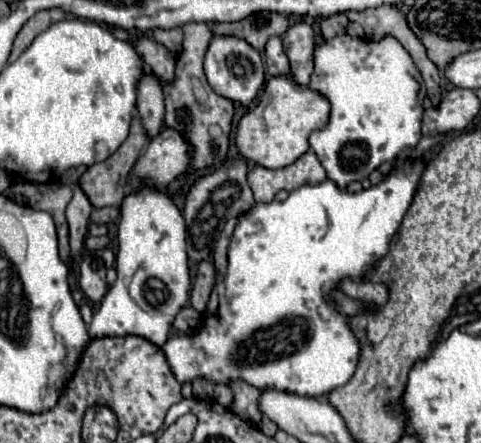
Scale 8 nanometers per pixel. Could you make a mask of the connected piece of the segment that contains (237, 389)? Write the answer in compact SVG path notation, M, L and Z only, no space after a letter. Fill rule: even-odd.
M236 378L236 380L230 380L230 390L234 394L234 402L230 406L230 410L234 414L238 414L242 420L246 422L252 422L252 424L258 424L260 422L260 410L258 410L258 396L260 396L260 390L250 386L248 382Z

